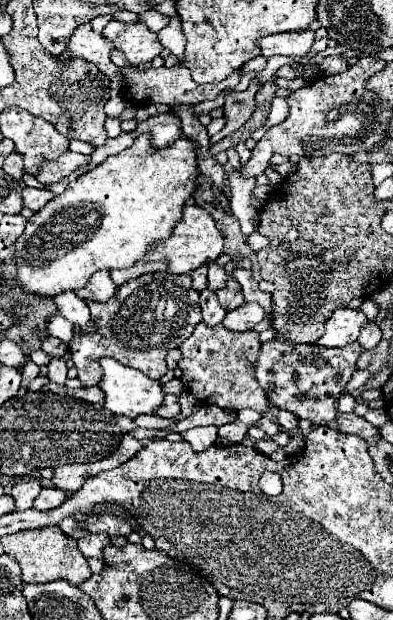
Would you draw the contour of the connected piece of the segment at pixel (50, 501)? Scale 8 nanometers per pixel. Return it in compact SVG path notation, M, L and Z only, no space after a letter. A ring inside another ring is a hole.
M56 487L42 489L40 495L34 499L34 509L38 509L38 511L50 511L50 509L60 507L64 501L66 501L66 493L64 491L58 491Z

